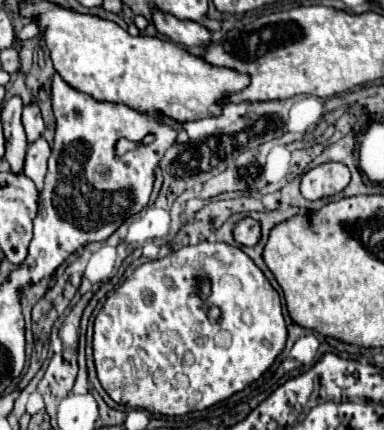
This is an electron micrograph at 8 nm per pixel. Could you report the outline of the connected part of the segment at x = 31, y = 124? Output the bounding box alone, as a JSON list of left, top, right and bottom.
[22,101,44,143]

